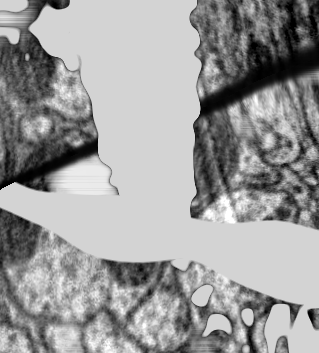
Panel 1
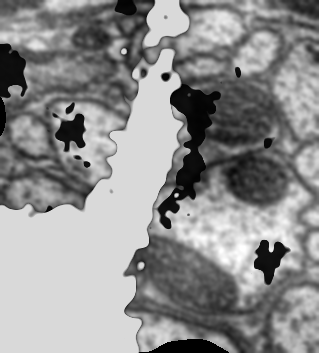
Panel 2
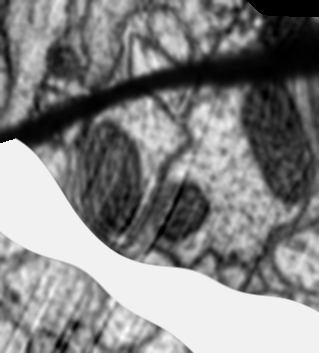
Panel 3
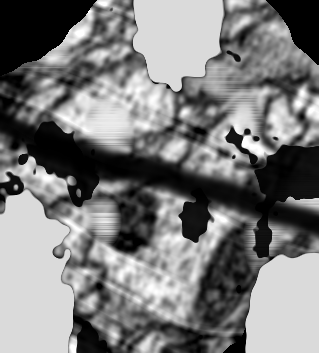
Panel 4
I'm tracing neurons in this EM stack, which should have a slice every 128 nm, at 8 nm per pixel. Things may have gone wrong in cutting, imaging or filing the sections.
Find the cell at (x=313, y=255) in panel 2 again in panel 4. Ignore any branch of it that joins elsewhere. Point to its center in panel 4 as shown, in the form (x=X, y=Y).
(x=86, y=306)

